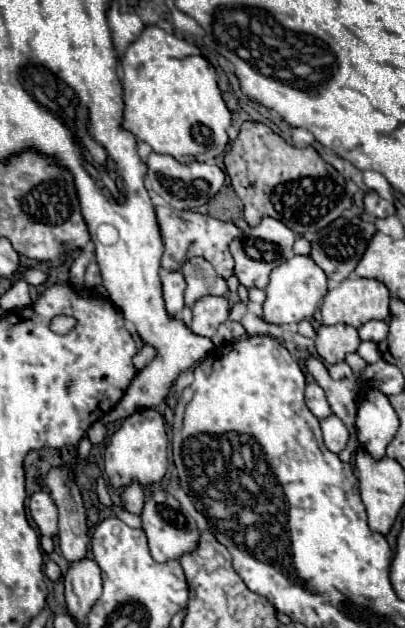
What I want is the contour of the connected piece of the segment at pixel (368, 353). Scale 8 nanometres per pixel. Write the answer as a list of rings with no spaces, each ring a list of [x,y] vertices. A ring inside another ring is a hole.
[[[361,342],[357,354],[365,360],[365,362],[377,362],[381,356],[379,356],[379,350],[377,350],[377,344],[375,342]]]

